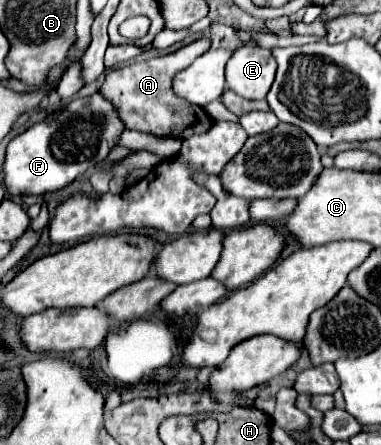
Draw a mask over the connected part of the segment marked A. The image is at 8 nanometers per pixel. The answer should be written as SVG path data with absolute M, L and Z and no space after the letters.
M198 39L178 49L176 53L170 53L164 57L154 57L142 63L130 63L118 69L106 69L106 77L98 93L116 107L116 113L120 115L120 121L124 123L126 129L156 133L166 137L184 137L194 123L198 123L196 125L198 129L204 129L204 125L200 127L200 123L208 123L206 113L200 107L192 107L188 101L172 93L172 77L174 73L188 67L208 47L210 47L208 39Z

